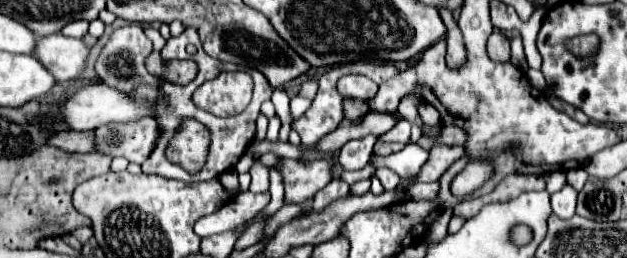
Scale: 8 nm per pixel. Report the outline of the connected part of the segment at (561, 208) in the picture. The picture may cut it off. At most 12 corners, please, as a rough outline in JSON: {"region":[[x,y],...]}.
{"region":[[574,188],[552,194],[552,212],[562,220],[576,214]]}

